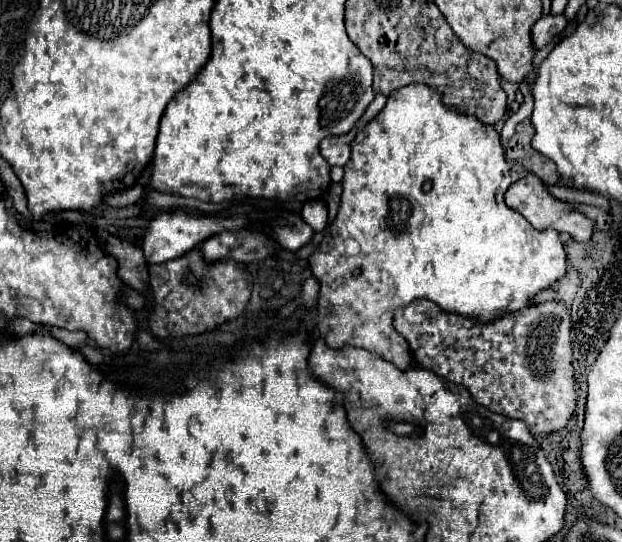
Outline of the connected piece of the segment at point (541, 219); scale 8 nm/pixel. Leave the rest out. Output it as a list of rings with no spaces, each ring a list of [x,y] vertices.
[[[528,174],[528,176],[520,178],[518,182],[514,182],[514,184],[506,190],[506,196],[504,196],[504,198],[506,198],[508,208],[518,210],[536,230],[548,230],[548,228],[552,228],[552,230],[556,230],[556,232],[566,232],[566,234],[570,234],[576,242],[588,242],[590,236],[592,236],[594,222],[588,220],[584,214],[576,212],[570,204],[564,204],[564,202],[556,200],[554,196],[550,196],[548,190],[544,188],[544,184],[542,184],[536,176],[532,176],[532,174]]]

